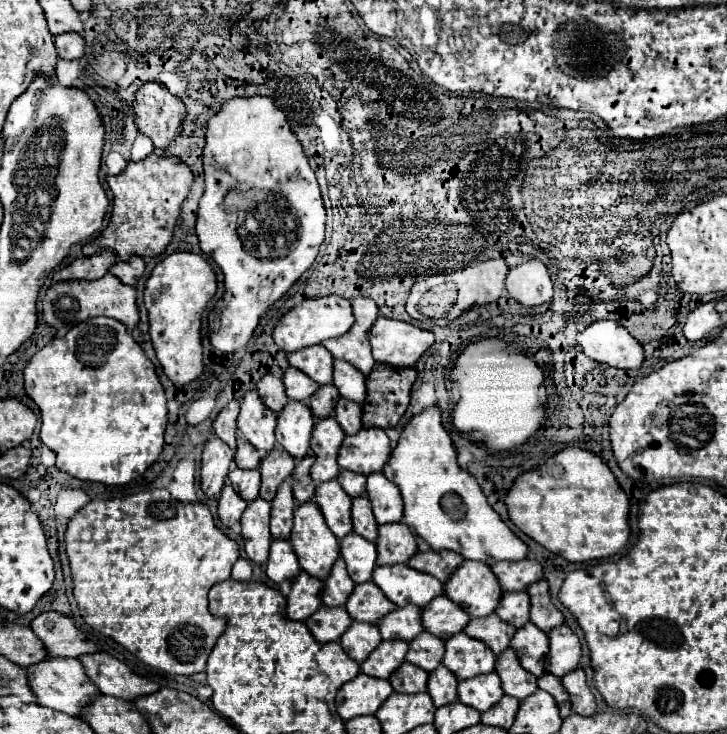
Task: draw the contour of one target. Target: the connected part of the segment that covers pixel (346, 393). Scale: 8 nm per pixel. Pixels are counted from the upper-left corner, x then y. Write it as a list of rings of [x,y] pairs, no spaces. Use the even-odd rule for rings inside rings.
[[[334,360],[334,384],[342,398],[364,404],[366,376],[362,376],[362,372],[358,372],[358,368],[354,368],[350,362]]]

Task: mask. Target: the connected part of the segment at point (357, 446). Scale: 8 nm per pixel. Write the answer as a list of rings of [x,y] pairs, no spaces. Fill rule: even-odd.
[[[362,428],[344,438],[338,452],[338,466],[366,476],[370,472],[380,472],[390,452],[390,440],[382,428]]]

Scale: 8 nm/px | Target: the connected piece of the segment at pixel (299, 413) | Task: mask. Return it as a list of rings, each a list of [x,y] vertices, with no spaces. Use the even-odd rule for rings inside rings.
[[[290,400],[278,412],[276,442],[294,458],[302,460],[310,450],[310,434],[314,428],[314,416],[306,402]]]

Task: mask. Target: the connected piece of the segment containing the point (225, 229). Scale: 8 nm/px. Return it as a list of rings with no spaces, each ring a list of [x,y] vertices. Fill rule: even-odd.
[[[252,96],[252,98],[230,98],[226,100],[220,110],[208,120],[208,126],[206,126],[206,146],[204,146],[204,154],[202,154],[202,160],[204,160],[204,182],[206,182],[206,190],[198,202],[198,220],[196,220],[196,234],[198,234],[198,240],[200,240],[200,248],[204,254],[210,254],[212,260],[222,268],[224,272],[224,302],[222,302],[222,310],[220,310],[220,328],[218,332],[212,332],[208,336],[210,344],[220,350],[220,352],[236,352],[236,350],[242,350],[254,328],[258,326],[258,320],[260,316],[284,294],[288,292],[288,288],[310,268],[310,264],[314,262],[316,254],[318,254],[318,248],[324,240],[324,224],[326,224],[326,212],[324,212],[324,202],[322,202],[322,196],[320,196],[320,188],[318,188],[318,182],[316,182],[316,176],[314,176],[314,170],[310,168],[308,164],[308,158],[304,156],[302,152],[302,144],[298,142],[298,138],[292,134],[290,130],[290,124],[286,120],[286,114],[274,104],[272,98],[266,98],[266,96]]]

